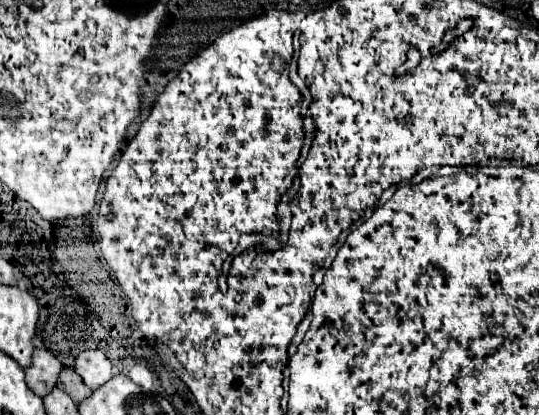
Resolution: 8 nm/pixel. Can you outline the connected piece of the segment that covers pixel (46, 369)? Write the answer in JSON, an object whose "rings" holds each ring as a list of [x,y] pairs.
{"rings":[[[36,349],[34,365],[26,371],[26,383],[38,397],[46,397],[56,387],[56,379],[62,369],[64,365],[50,351]]]}

